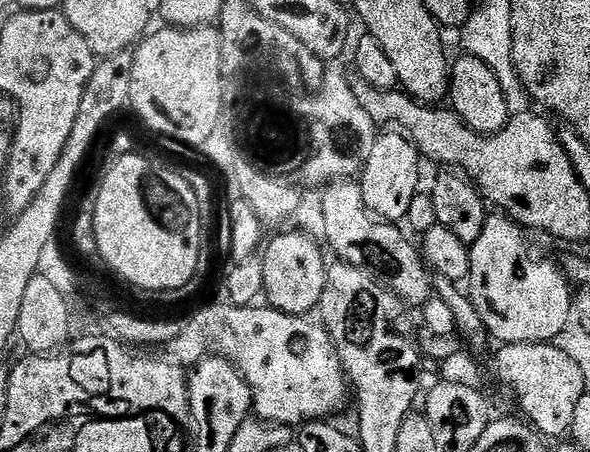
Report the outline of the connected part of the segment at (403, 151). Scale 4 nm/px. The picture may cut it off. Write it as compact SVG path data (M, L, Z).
M386 130L369 145L370 153L360 168L362 200L369 212L380 220L391 222L405 221L408 206L412 206L412 198L419 191L418 179L422 176L422 168L418 147L411 142L409 136L398 130Z

